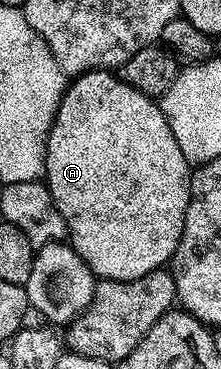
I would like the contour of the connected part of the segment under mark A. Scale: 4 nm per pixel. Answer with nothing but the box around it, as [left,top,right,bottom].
[44,70,191,282]

